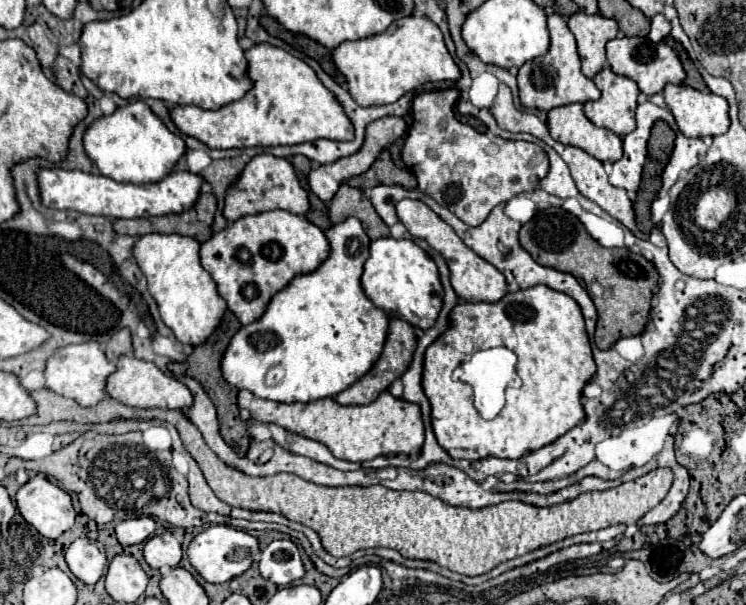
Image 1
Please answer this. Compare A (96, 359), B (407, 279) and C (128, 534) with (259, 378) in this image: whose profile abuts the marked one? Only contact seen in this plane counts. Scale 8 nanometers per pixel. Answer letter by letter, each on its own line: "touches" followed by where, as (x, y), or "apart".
A: apart
B: touches (364, 290)
C: apart

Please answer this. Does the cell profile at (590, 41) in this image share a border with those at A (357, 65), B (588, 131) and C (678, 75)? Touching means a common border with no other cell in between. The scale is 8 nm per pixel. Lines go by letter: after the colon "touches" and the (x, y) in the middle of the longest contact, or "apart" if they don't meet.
A: apart
B: apart
C: touches (605, 48)

